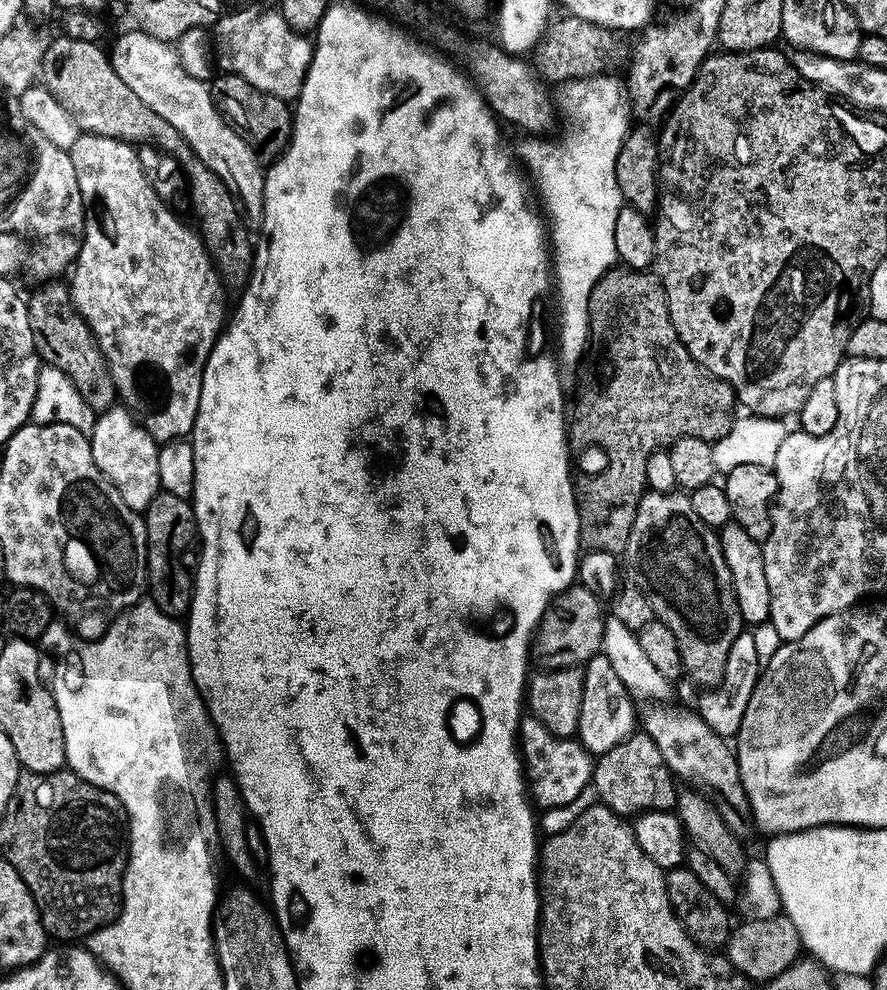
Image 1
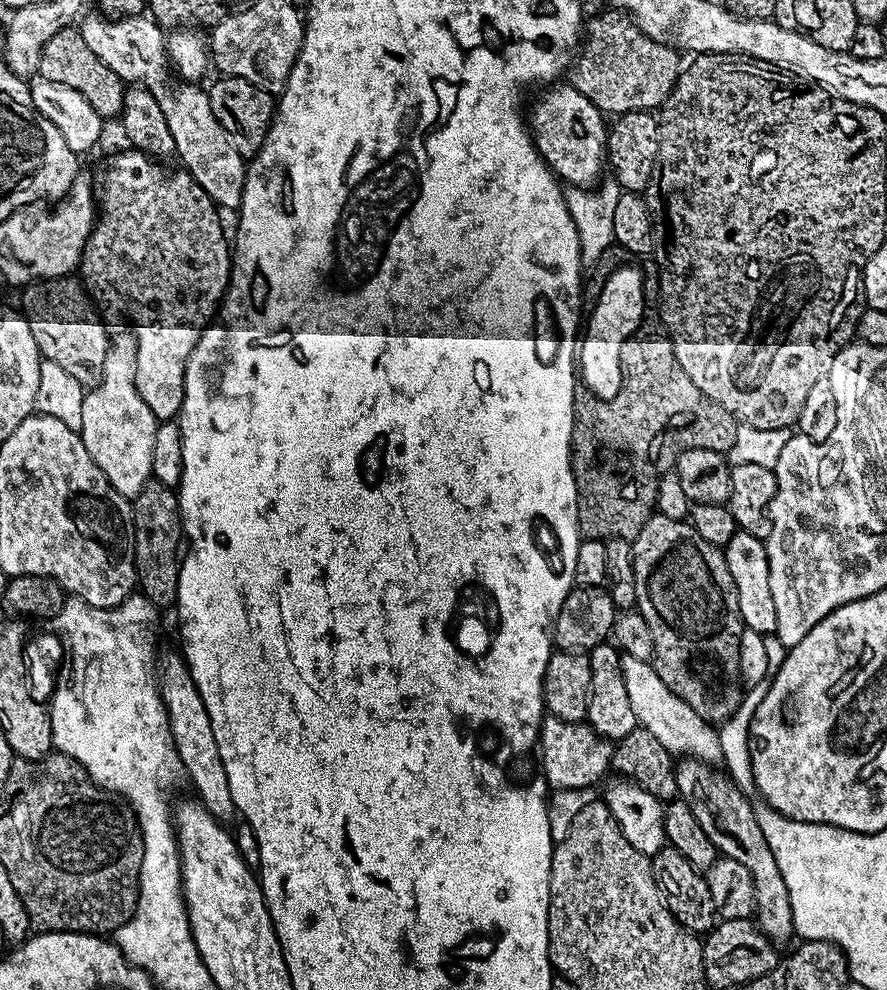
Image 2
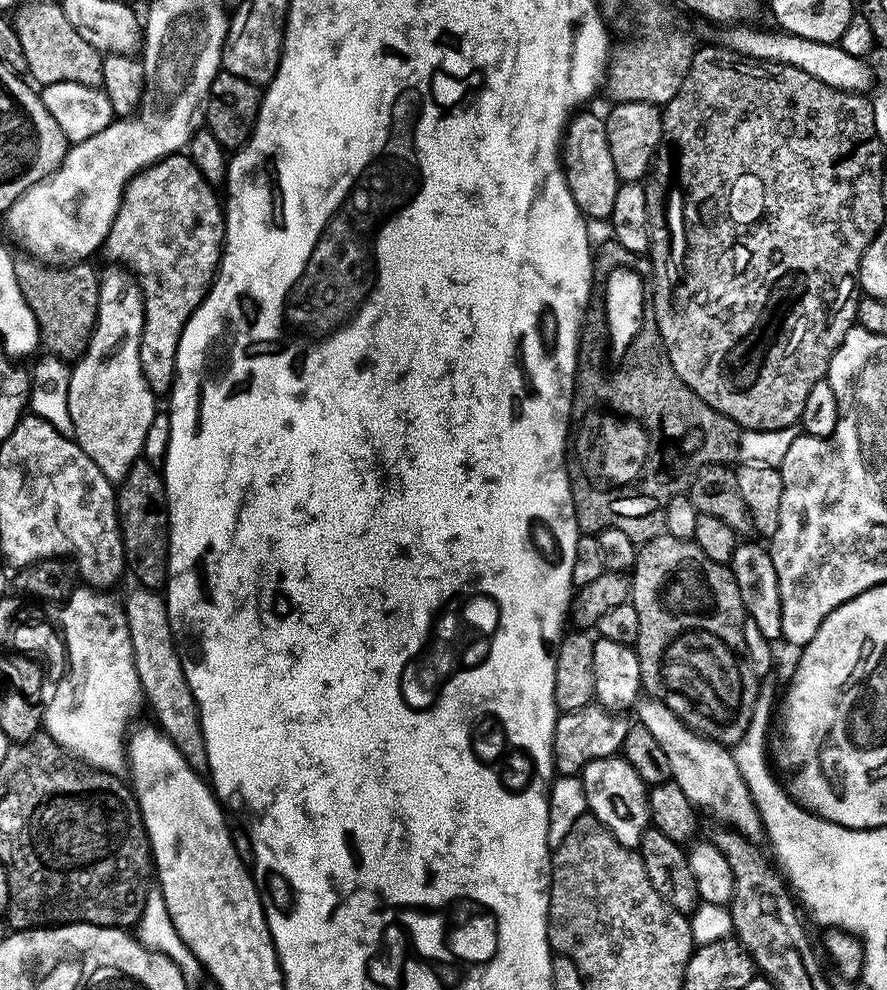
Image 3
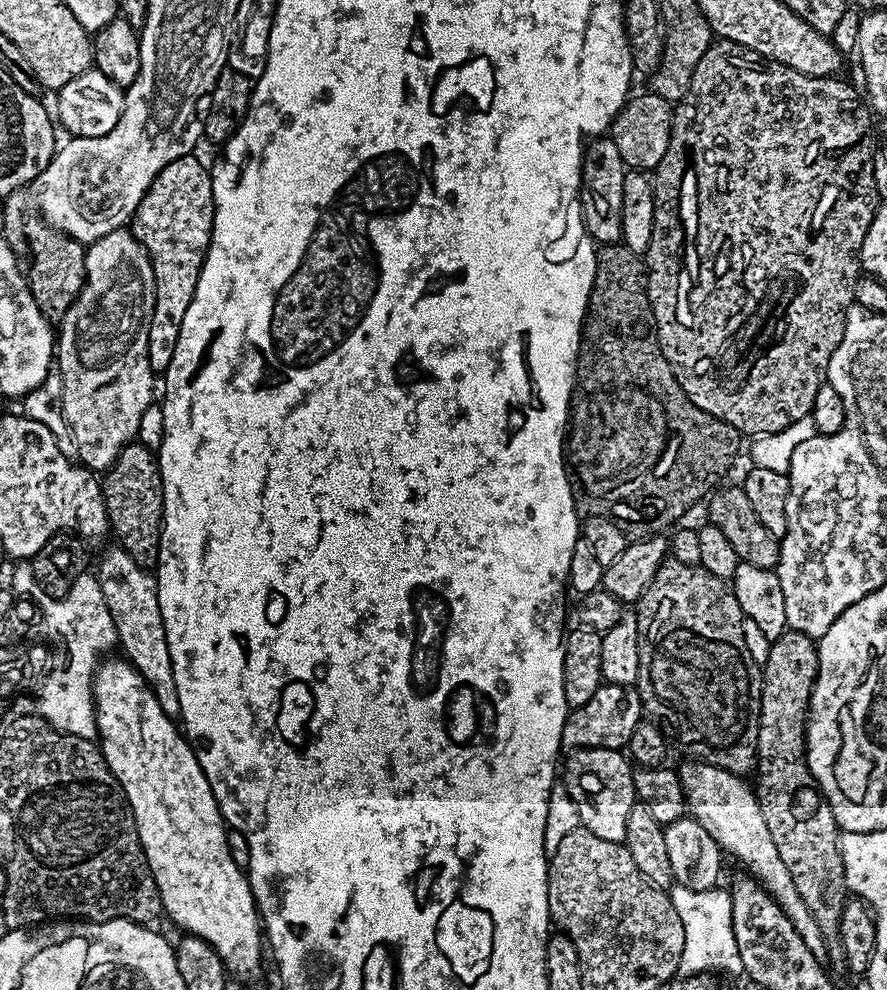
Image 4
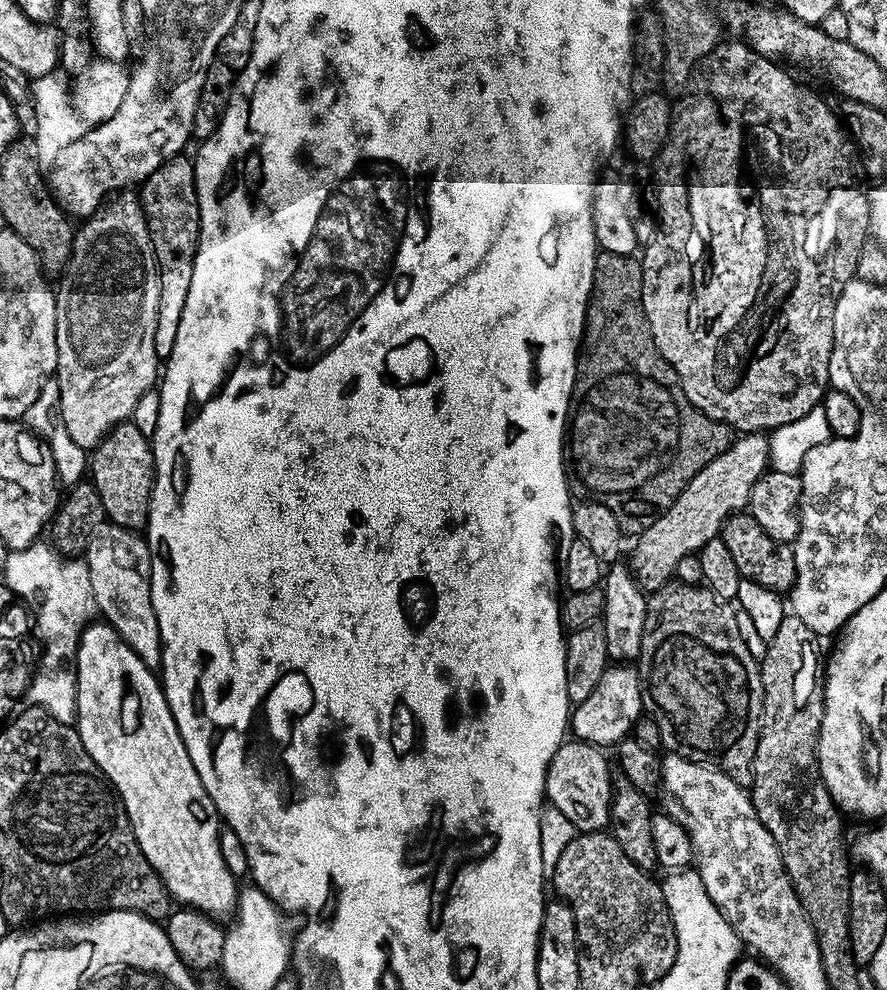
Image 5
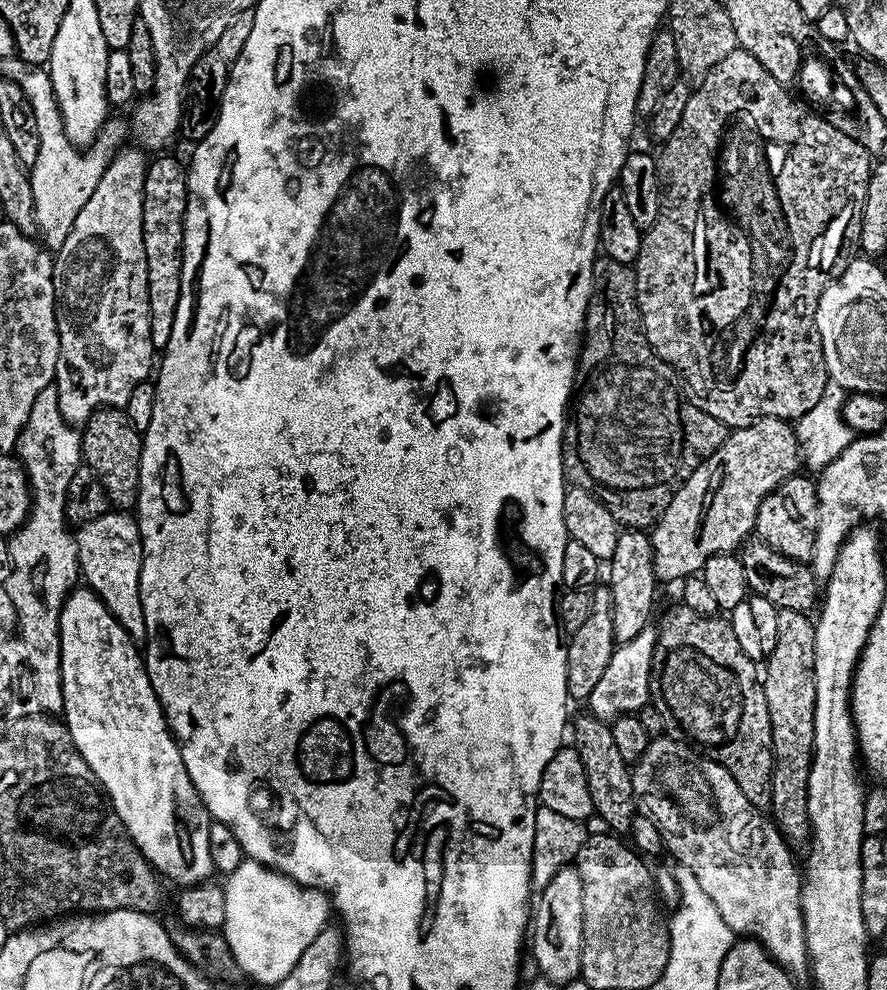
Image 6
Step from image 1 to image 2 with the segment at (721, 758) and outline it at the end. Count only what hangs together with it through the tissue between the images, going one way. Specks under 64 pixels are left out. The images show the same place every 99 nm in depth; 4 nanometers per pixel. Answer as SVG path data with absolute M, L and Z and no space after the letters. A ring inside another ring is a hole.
M681 759L676 765L677 793L692 807L694 818L702 822L702 830L706 830L710 842L714 842L717 853L734 858L734 862L742 862L742 866L750 870L756 895L755 923L773 944L783 946L788 939L793 939L796 927L794 914L790 910L790 894L786 890L786 882L782 882L782 870L778 870L778 862L774 862L774 854L770 854L770 846L762 835L762 826L758 826L749 793L743 792L723 771L716 770L702 760Z

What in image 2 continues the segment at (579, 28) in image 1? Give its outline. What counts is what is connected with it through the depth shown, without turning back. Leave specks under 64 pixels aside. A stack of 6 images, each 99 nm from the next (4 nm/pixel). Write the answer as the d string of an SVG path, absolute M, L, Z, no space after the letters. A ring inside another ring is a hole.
M607 11L585 23L578 55L566 73L567 83L586 94L586 98L590 98L590 102L597 104L605 114L659 109L680 77L681 53L642 34L627 12Z

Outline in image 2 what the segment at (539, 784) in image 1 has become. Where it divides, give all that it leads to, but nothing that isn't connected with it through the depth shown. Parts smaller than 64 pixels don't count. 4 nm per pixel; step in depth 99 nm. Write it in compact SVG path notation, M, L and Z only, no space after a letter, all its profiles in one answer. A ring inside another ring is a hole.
M545 715L540 724L538 764L549 789L578 790L599 785L599 780L612 768L613 751L613 741L599 736L587 722L562 722L562 718Z

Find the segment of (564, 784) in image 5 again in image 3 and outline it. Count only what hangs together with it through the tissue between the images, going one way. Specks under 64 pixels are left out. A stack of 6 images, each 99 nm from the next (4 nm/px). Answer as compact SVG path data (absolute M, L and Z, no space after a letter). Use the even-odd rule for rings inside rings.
M623 755L607 756L590 762L582 773L588 812L598 818L622 842L622 846L639 849L644 832L650 827L648 788Z

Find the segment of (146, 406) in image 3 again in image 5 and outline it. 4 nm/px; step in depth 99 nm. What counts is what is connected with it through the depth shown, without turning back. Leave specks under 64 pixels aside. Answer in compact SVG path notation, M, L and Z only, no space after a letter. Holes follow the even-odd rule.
M120 194L115 198L109 199L95 216L87 217L81 223L84 225L75 229L72 237L72 252L59 273L60 285L55 285L54 288L56 297L56 345L58 346L58 362L56 363L54 379L60 391L58 411L66 434L70 434L72 441L85 450L95 448L99 444L100 439L110 429L125 423L131 417L134 406L138 406L138 398L142 398L142 394L153 391L154 385L158 380L158 361L154 350L154 330L156 329L156 315L158 314L158 302L160 301L160 277L156 270L156 256L152 252L152 239L148 233L148 220L144 216L141 201L137 197L135 200L134 197L128 195L132 194Z

